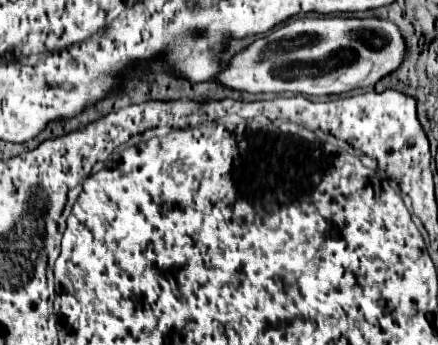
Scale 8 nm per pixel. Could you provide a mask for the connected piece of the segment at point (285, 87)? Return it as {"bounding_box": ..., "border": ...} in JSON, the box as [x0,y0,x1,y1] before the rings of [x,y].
{"bounding_box":[216,16,404,96],"border":[[[304,16],[270,30],[250,48],[232,58],[216,80],[224,86],[246,92],[298,92],[308,96],[336,96],[354,88],[374,86],[380,78],[396,70],[404,56],[404,40],[392,22],[378,18],[340,18],[340,16]]]}

